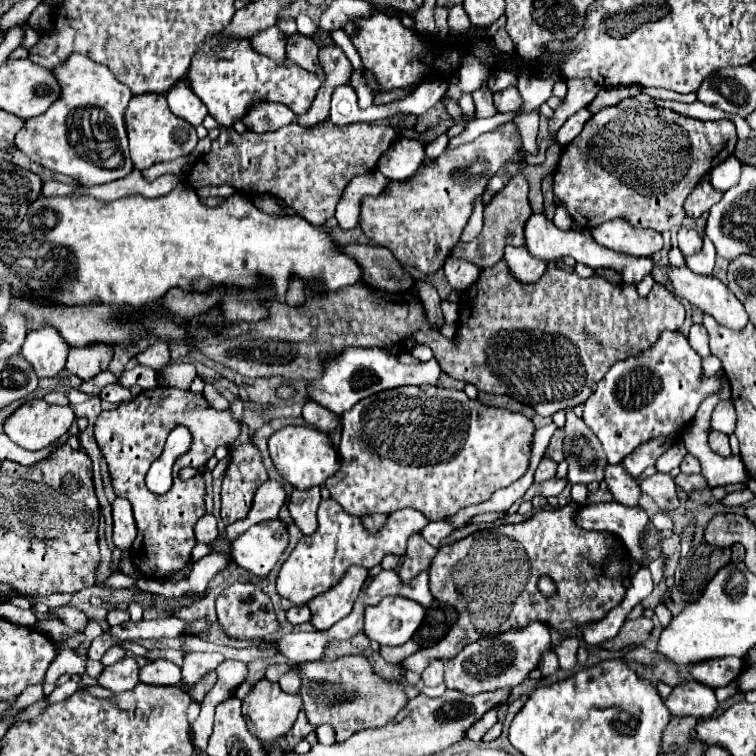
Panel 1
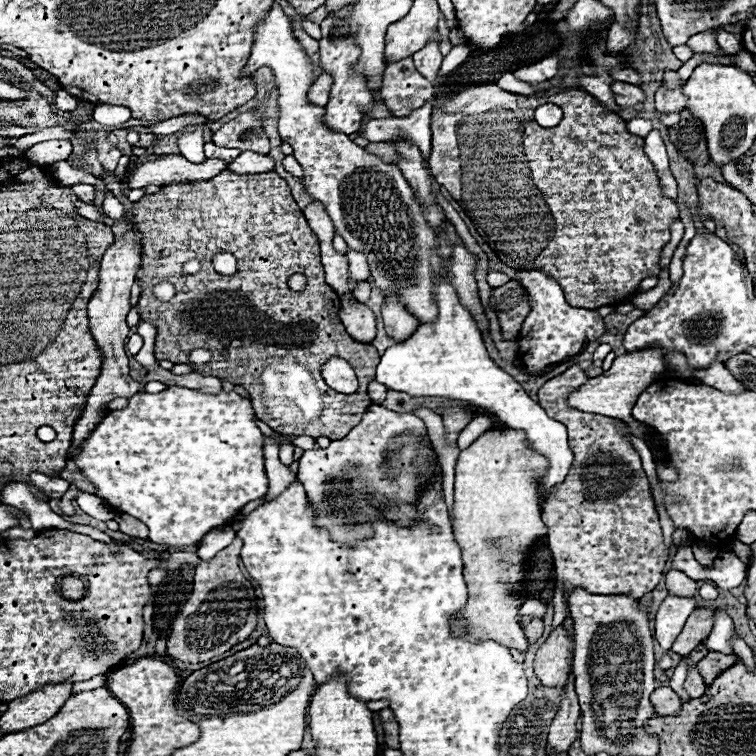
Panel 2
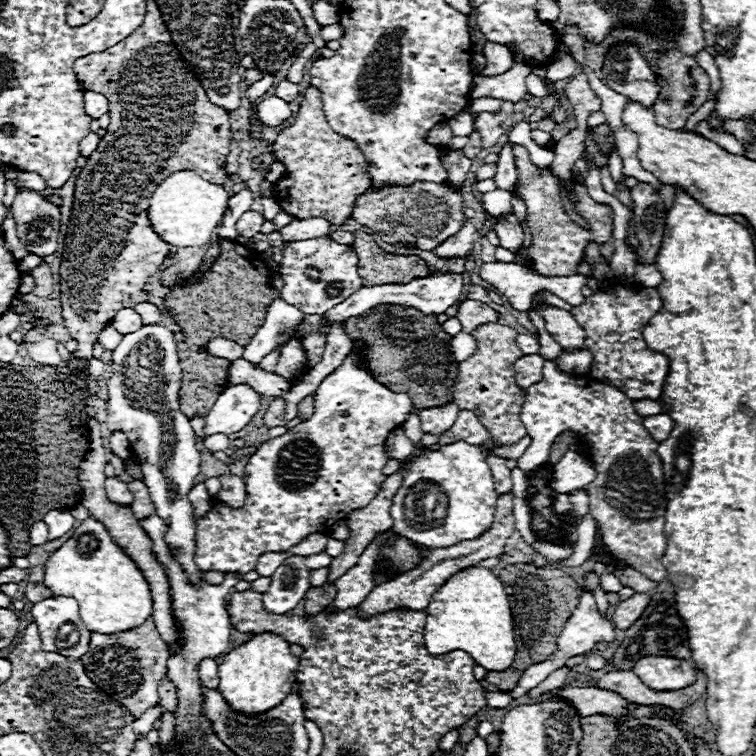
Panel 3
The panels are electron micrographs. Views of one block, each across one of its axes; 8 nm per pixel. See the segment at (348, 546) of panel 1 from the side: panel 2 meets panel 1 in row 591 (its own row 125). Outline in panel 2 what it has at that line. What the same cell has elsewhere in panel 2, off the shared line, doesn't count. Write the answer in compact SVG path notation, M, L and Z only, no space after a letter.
M274 4L268 14L256 24L254 28L254 44L250 52L250 60L246 64L246 74L254 74L260 66L268 66L274 74L274 82L278 88L278 134L284 142L294 148L294 156L304 170L302 188L304 194L310 196L314 202L320 202L328 212L330 220L334 222L336 234L340 234L346 244L356 250L364 252L370 264L370 278L372 284L382 292L382 296L398 296L400 304L416 316L420 324L432 324L438 318L438 308L434 302L434 280L442 270L442 256L438 256L440 248L440 232L428 224L426 220L426 206L416 198L412 186L402 176L402 170L396 164L382 162L376 154L366 152L366 148L354 144L344 132L336 132L324 124L324 108L308 102L308 92L316 82L314 64L306 50L300 46L298 38L294 36L292 20L282 12L280 4Z

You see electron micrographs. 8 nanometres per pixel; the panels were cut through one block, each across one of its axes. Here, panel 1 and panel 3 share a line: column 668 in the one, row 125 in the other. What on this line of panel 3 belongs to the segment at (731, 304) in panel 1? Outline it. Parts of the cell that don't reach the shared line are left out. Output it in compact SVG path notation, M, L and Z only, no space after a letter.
M270 96L258 104L258 118L266 126L280 126L290 116L292 116L292 110L288 102L278 96Z

